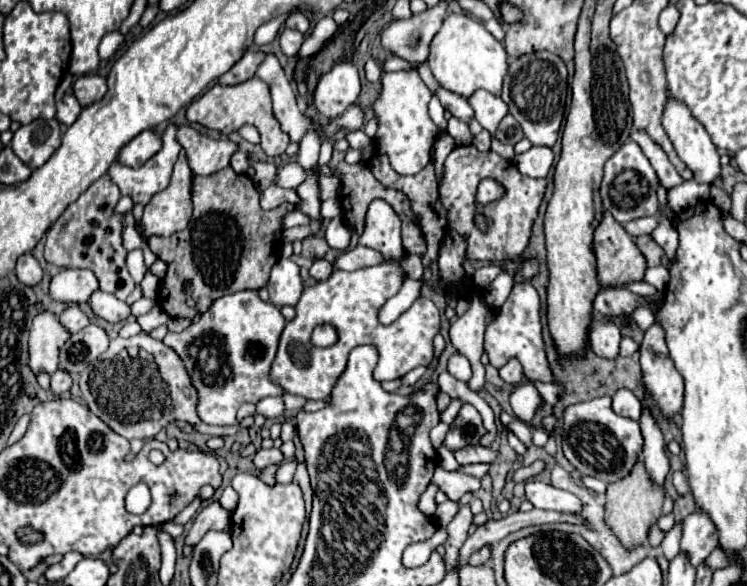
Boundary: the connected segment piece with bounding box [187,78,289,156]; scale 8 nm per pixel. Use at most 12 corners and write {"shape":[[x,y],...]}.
{"shape":[[213,86],[189,104],[189,122],[219,132],[257,126],[267,156],[289,136],[271,110],[269,86]]}

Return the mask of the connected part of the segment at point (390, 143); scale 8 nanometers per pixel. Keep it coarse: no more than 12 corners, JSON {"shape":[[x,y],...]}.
{"shape":[[417,70],[383,74],[375,148],[399,174],[431,162],[439,134]]}

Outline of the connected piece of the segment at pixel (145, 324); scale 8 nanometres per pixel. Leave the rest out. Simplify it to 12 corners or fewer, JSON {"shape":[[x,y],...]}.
{"shape":[[157,304],[147,314],[137,316],[143,332],[167,324],[169,316]]}

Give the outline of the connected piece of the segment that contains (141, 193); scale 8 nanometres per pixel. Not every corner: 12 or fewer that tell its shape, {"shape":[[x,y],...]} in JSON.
{"shape":[[175,124],[145,168],[113,162],[111,180],[133,202],[147,204],[169,186],[181,150]]}

